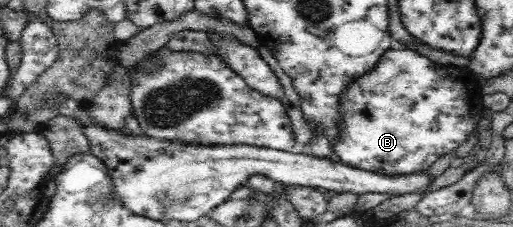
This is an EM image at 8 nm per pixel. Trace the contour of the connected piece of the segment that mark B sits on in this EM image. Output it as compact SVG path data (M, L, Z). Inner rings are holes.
M387 50L381 60L375 64L375 68L361 76L355 78L355 82L350 82L345 88L345 92L341 94L341 112L344 112L343 122L339 124L339 131L336 132L336 139L332 139L333 153L336 159L348 164L349 166L359 168L361 170L369 170L373 172L385 174L411 174L426 172L426 170L445 154L451 154L451 150L459 148L477 127L477 123L481 120L484 113L484 103L481 84L477 75L469 68L455 68L455 66L439 66L435 62L431 62L429 58L413 52L413 50Z

